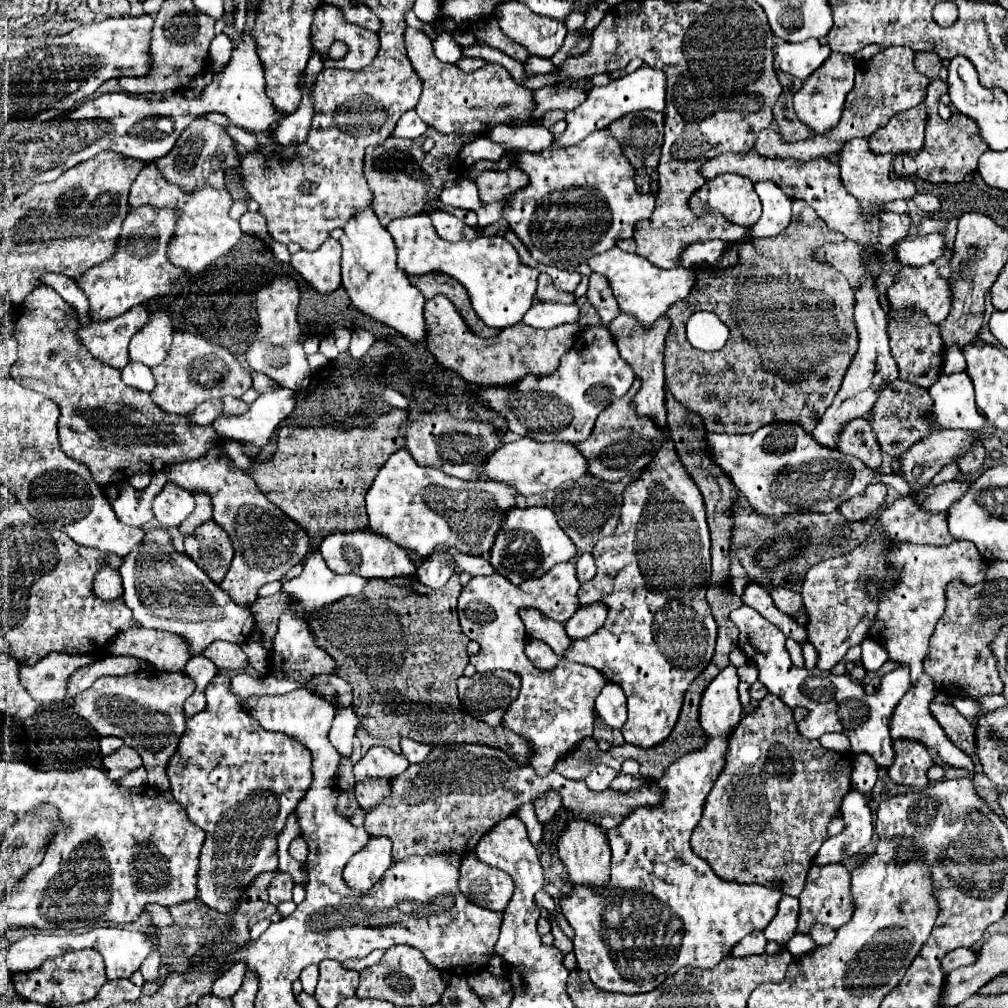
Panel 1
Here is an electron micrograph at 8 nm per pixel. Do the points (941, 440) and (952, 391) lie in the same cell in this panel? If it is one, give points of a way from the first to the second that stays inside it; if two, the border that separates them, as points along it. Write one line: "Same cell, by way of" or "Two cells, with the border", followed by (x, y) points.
Two cells, with the border (934, 429), (965, 429), (975, 431), (976, 433)

